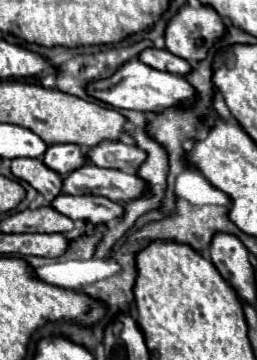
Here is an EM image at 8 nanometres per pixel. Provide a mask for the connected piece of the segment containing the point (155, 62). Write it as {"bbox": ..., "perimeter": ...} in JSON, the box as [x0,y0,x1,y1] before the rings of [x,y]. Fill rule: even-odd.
{"bbox":[139,47,191,75],"perimeter":[[[155,47],[141,51],[139,61],[143,61],[145,65],[149,65],[157,71],[169,71],[169,73],[175,73],[175,75],[187,75],[191,71],[191,65],[185,59],[173,55],[165,49],[155,49]]]}

